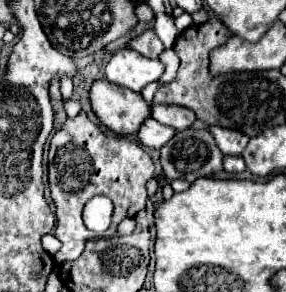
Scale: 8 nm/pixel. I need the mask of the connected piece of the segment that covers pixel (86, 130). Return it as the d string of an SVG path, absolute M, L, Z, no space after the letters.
M80 112L76 118L68 118L62 130L50 138L48 154L48 180L52 200L56 202L54 236L62 242L62 248L54 254L56 264L76 260L82 254L84 242L94 238L94 232L90 232L82 222L82 208L90 198L100 194L114 202L114 216L108 228L108 236L114 236L120 220L136 216L146 206L146 180L152 176L154 162L140 144L124 136L108 136L100 132L100 128L92 124L84 112Z

